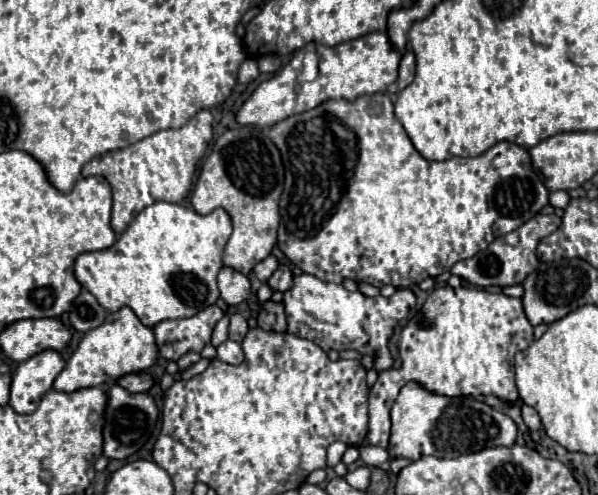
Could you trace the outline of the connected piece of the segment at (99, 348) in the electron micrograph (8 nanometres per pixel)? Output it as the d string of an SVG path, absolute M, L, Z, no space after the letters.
M122 307L116 313L108 313L100 329L92 329L80 341L78 349L68 359L62 373L56 377L52 389L62 393L72 393L84 387L106 387L108 383L118 381L120 377L136 371L146 371L158 359L158 349L154 343L152 329L144 327L130 307Z

